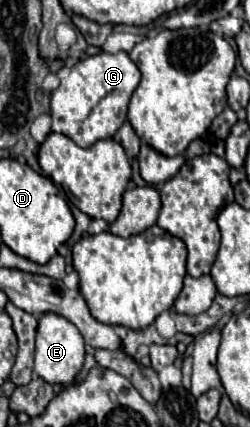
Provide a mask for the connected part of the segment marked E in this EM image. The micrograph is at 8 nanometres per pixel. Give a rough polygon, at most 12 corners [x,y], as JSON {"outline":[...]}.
{"outline":[[68,319],[38,321],[34,371],[72,385],[84,365],[84,339]]}

